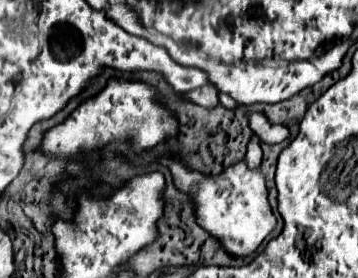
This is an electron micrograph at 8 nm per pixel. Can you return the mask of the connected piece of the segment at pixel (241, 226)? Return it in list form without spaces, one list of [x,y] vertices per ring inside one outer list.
[[[161,160],[169,166],[175,186],[191,196],[197,210],[197,222],[209,234],[221,240],[221,246],[231,256],[247,256],[259,248],[259,244],[275,228],[275,216],[267,202],[265,178],[259,170],[247,168],[245,162],[237,162],[219,176],[203,176],[199,172],[189,172],[175,160]]]

